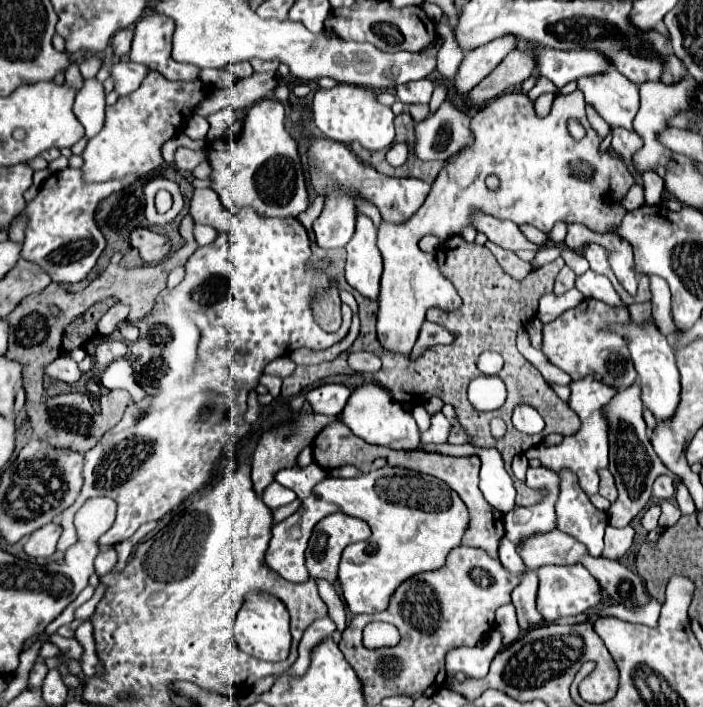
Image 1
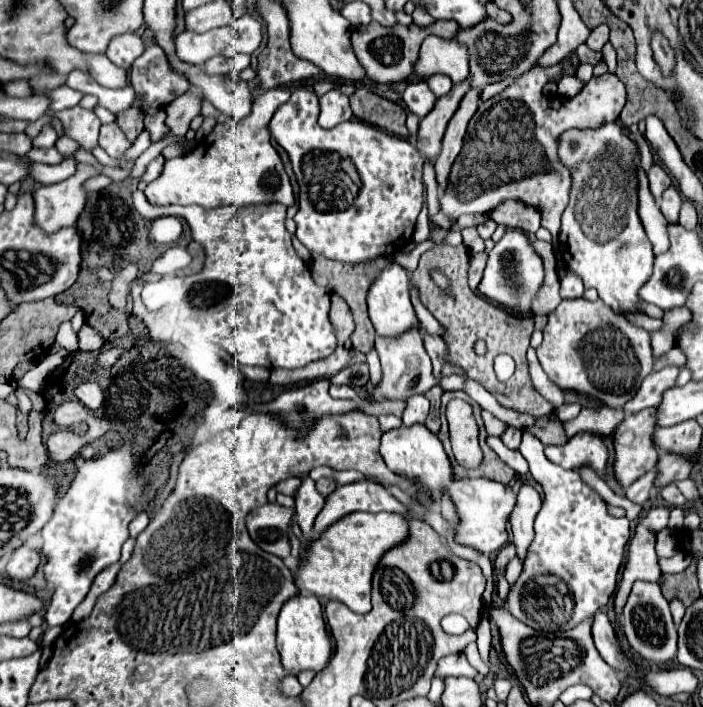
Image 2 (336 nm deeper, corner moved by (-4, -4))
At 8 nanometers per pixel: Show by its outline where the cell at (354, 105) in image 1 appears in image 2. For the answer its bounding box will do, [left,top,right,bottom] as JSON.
[319,90,351,128]

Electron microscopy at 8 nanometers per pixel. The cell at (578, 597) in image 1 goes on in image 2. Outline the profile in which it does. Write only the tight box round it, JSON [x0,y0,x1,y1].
[507,432,631,632]

